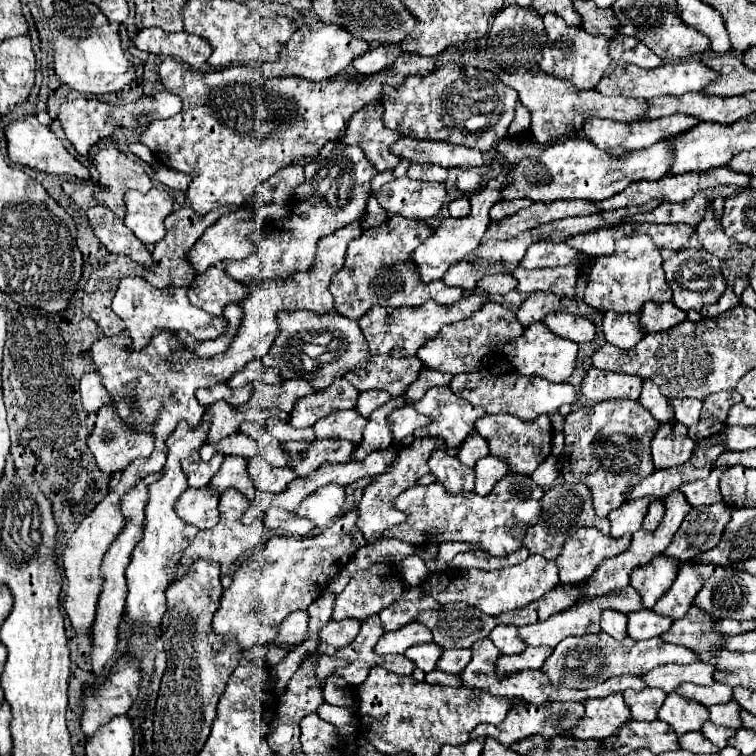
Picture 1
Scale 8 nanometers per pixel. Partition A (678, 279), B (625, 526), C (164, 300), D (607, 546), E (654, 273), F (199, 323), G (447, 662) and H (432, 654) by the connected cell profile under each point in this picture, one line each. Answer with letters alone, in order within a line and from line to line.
A
B
C F
D
E
G
H

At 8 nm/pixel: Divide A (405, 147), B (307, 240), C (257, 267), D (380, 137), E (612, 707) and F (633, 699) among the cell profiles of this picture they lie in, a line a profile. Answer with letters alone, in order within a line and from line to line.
A
B C
D
E
F

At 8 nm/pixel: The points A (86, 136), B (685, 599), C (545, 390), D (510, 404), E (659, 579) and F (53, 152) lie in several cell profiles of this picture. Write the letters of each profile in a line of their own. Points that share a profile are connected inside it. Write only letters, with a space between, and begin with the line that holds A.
A
B
C D
E
F

